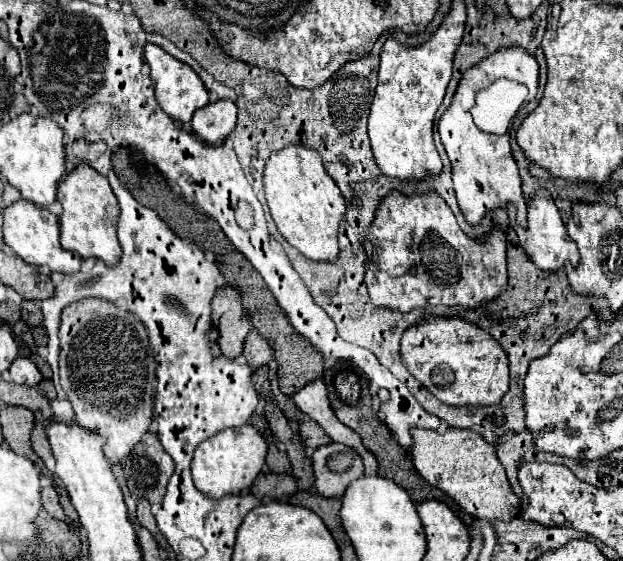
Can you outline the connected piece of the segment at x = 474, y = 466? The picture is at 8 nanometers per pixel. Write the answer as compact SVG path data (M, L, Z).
M413 428L411 456L417 472L431 486L449 494L467 514L489 522L509 522L513 518L519 498L507 482L505 470L495 456L495 448L491 448L491 444L487 444L479 434L457 428L447 428L443 432Z

